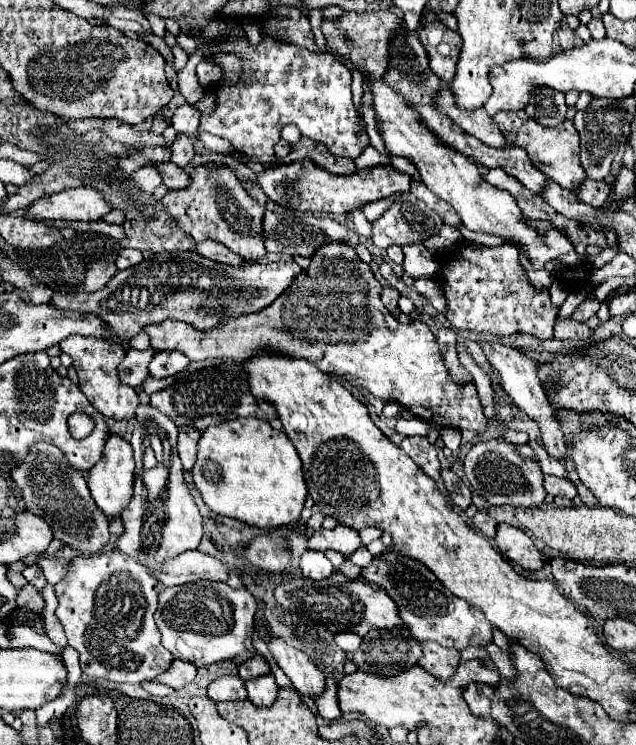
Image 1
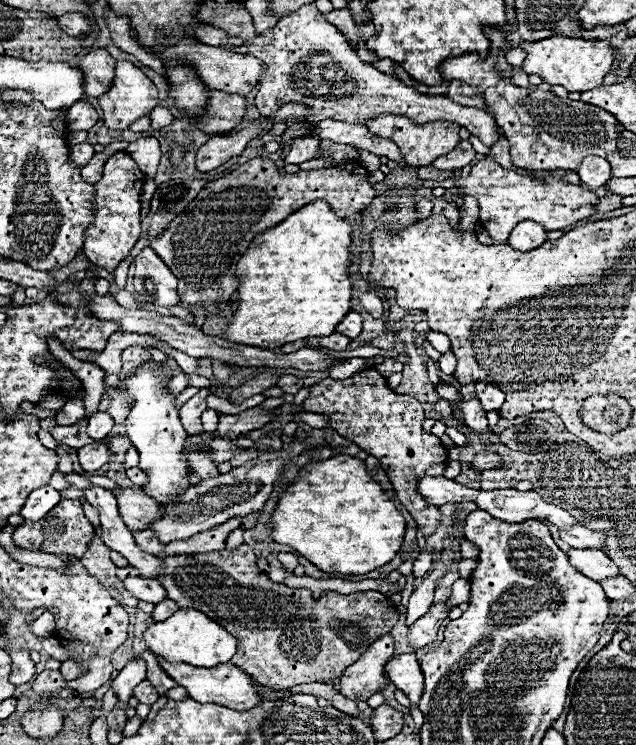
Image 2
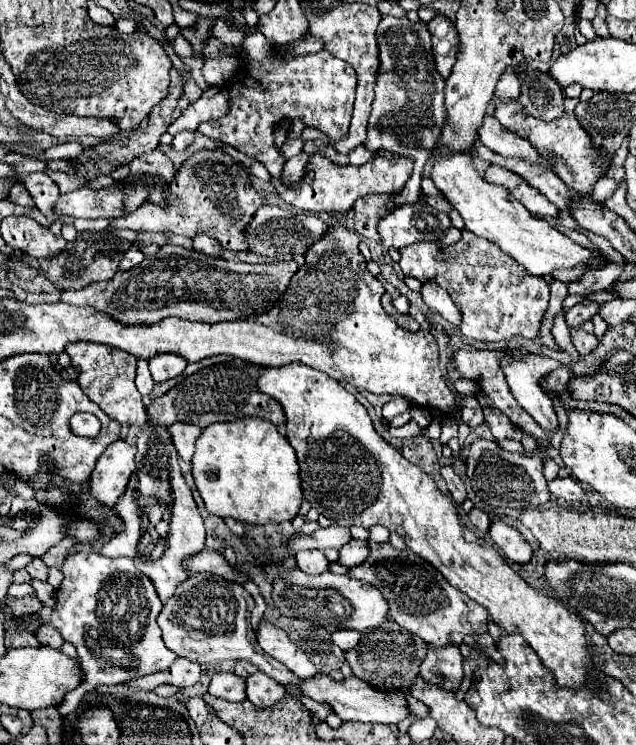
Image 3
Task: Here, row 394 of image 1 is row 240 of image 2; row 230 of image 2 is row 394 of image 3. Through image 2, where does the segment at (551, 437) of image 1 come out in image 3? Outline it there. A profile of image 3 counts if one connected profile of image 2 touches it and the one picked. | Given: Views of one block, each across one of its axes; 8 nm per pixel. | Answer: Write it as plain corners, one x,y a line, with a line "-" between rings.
504,352
500,356
500,368
506,376
506,382
508,382
508,388
512,392
512,396
516,398
516,402
528,412
532,414
532,418
538,422
538,426
546,432
556,432
558,428
558,418
556,418
556,412
552,408
552,400
548,398
548,394
544,390
540,390
540,378
546,376
548,372
552,372
554,368
558,368
560,362
558,360
552,360
544,354
524,354
524,356
518,356
518,354
512,354
512,352

